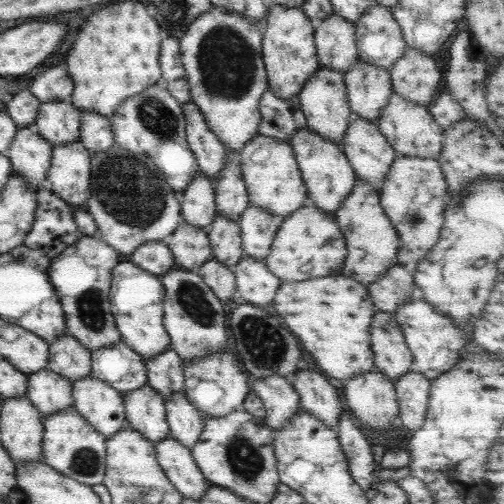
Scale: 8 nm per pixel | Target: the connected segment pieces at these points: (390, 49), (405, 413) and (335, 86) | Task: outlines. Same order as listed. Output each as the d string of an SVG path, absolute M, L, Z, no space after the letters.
M372 3L355 23L358 59L391 70L407 49L400 25L392 11Z
M408 371L394 382L399 404L399 426L411 432L423 424L429 401L431 381L416 371Z
M320 65L319 69L305 82L298 97L301 109L307 118L307 128L341 145L352 117L345 89L344 74L328 70L325 66Z

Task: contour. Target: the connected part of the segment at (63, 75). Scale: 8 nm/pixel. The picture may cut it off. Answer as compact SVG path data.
M64 66L50 68L34 76L29 91L42 103L47 101L69 101L73 93L74 83Z

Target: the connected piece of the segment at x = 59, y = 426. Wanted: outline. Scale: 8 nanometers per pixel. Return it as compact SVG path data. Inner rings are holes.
M69 406L60 412L43 417L43 462L68 478L91 487L100 484L107 465L107 438L102 436L76 409Z

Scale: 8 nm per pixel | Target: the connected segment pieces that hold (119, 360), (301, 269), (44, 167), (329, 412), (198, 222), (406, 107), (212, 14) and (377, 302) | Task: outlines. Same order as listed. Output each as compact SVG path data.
M122 340L91 352L91 376L124 397L147 384L145 361Z
M307 201L296 212L283 219L265 263L268 270L281 282L300 282L343 272L346 255L345 238L334 213L320 210Z
M33 125L23 126L12 139L5 155L30 188L47 187L47 172L51 165L53 146L41 137Z
M301 363L298 371L286 377L286 381L300 395L299 401L303 410L321 420L328 428L337 428L345 412L340 400L342 393L330 384L326 376Z
M201 170L192 182L179 193L183 220L192 226L208 229L217 217L214 182Z
M395 92L391 94L388 106L381 110L377 125L398 155L438 159L442 152L443 130L434 120L429 107L416 105L416 102L410 102Z
M212 6L188 25L180 41L183 67L190 85L194 105L202 111L209 129L216 134L228 149L239 151L248 141L259 134L261 121L258 106L261 96L269 86L263 61L263 25L250 20L233 10Z
M396 262L385 270L382 278L371 282L367 289L375 309L392 315L417 290L411 268Z

